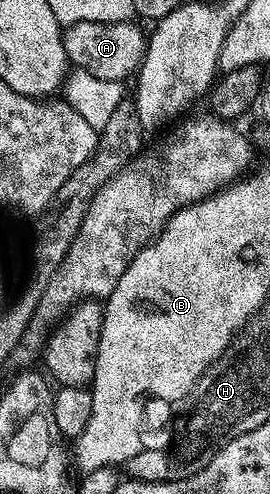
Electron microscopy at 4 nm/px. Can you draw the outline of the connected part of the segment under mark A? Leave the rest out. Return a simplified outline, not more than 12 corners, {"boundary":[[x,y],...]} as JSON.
{"boundary":[[134,20],[82,21],[63,30],[68,62],[126,82],[146,55]]}

